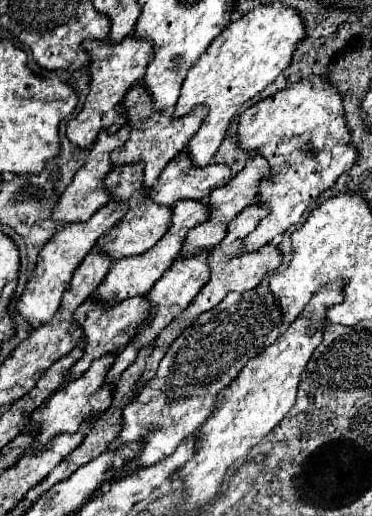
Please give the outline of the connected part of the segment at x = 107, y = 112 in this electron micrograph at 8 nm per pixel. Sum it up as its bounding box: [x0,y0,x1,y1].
[67,34,153,148]

